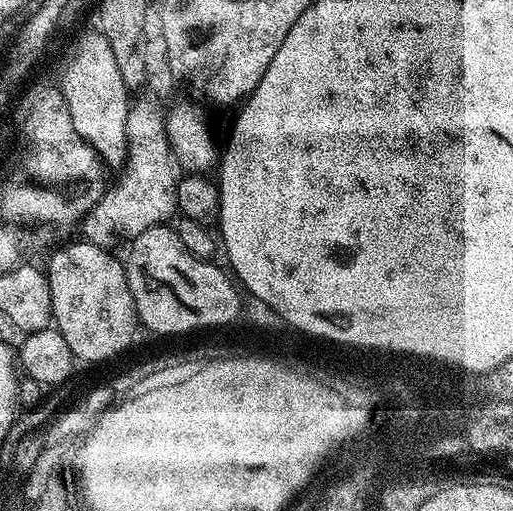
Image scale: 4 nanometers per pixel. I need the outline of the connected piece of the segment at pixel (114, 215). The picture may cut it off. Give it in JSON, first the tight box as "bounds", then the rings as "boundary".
{"bounds":[81,103,177,250],"boundary":[[[134,103],[127,118],[127,142],[128,154],[123,165],[125,175],[97,204],[92,205],[93,210],[86,214],[81,224],[82,237],[106,250],[123,240],[132,242],[144,230],[168,221],[176,213],[177,173],[173,170],[172,149],[162,112],[147,110],[143,105]]]}

